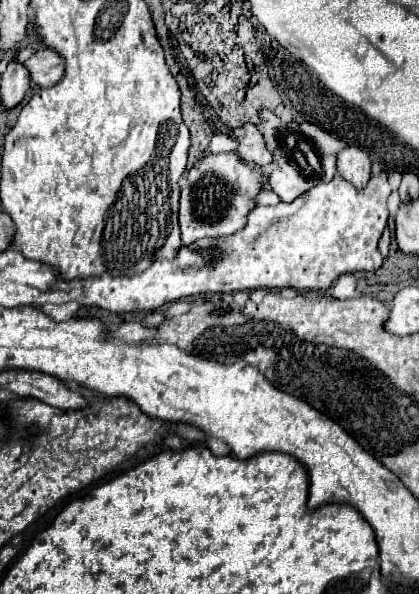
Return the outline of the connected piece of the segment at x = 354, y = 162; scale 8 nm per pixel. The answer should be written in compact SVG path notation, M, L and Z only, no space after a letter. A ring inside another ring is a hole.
M346 146L338 154L338 172L356 188L364 188L371 174L371 161L368 154L356 146Z

